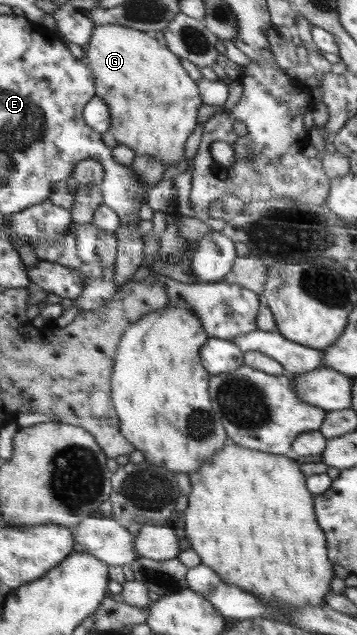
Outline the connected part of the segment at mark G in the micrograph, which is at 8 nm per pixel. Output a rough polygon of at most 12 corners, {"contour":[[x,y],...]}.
{"contour":[[138,28],[84,49],[110,131],[136,155],[184,157],[201,95]]}

